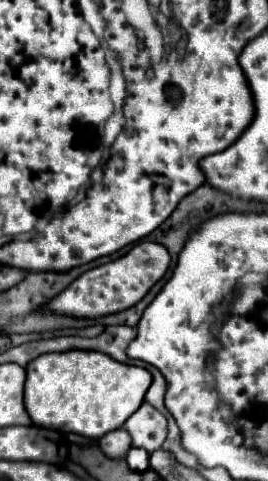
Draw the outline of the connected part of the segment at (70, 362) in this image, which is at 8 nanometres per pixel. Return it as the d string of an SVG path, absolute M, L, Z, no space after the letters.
M69 350L41 354L27 364L25 408L37 426L101 438L123 426L123 422L141 406L149 386L151 374L145 368L121 364L103 352Z

